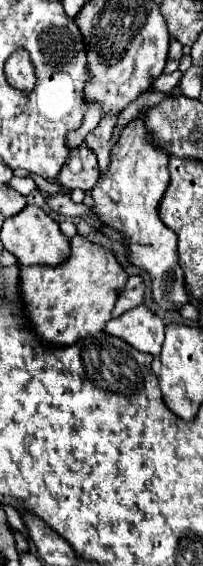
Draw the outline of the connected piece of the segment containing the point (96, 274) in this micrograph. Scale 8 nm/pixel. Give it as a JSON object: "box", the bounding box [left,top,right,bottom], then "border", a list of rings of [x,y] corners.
{"box":[20,235,128,347],"border":[[[76,235],[72,237],[72,253],[70,259],[64,261],[60,269],[44,269],[44,265],[32,265],[32,267],[20,267],[20,297],[24,301],[24,315],[28,317],[28,327],[32,333],[48,347],[68,347],[76,341],[94,335],[104,329],[104,323],[112,319],[110,311],[118,297],[118,291],[128,281],[128,275],[116,261],[116,257],[102,247],[90,243],[88,239]]]}

